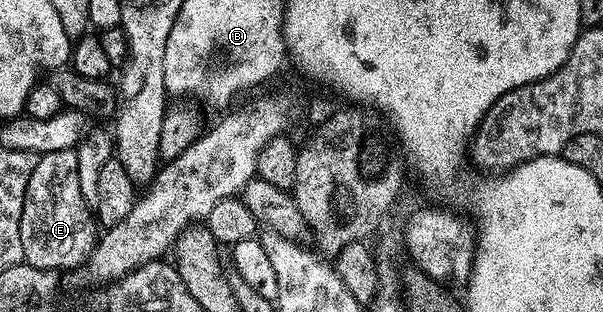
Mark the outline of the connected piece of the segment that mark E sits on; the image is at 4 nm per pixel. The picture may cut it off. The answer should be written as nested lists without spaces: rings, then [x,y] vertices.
[[[76,148],[46,153],[37,159],[24,195],[22,234],[23,263],[40,268],[74,268],[96,249],[98,221],[79,189]]]

